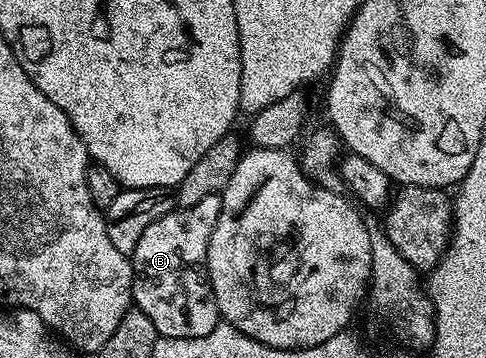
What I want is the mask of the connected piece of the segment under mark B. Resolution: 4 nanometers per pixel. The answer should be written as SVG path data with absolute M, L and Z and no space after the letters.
M207 195L192 207L176 207L168 215L156 219L152 227L140 235L140 243L136 243L136 251L132 254L134 266L133 304L148 319L152 319L152 327L156 327L159 337L175 337L176 339L196 339L208 335L220 324L218 304L210 286L210 273L206 269L208 243L212 231L216 227L216 219L220 219L222 198L219 195Z

